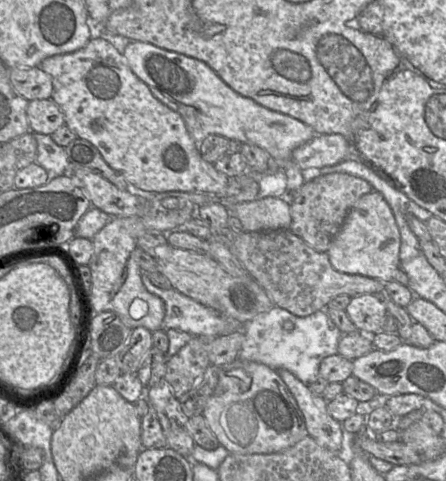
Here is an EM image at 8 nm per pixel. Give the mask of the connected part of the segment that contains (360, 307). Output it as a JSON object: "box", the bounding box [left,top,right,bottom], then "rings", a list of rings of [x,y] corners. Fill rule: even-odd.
{"box":[345,294,387,335],"rings":[[[372,294],[352,297],[345,312],[358,331],[367,335],[381,331],[387,314],[381,295]]]}

